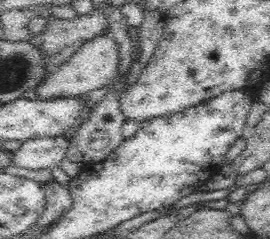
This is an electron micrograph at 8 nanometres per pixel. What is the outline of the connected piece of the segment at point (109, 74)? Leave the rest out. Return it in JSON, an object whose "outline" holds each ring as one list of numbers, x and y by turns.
{"outline":[[103,32,85,42,61,65,52,68,44,78,44,82,35,90,42,99,80,96,112,83,114,78,118,77,118,68,120,68,120,45,110,33]]}

